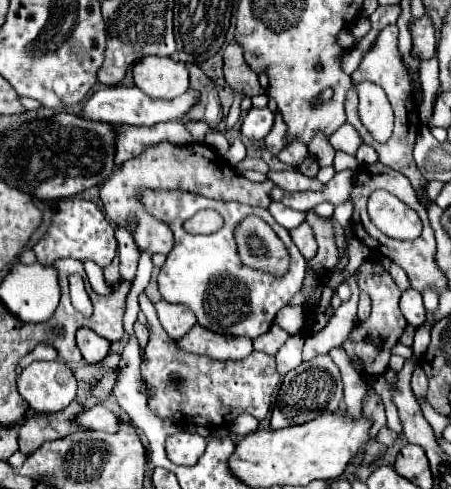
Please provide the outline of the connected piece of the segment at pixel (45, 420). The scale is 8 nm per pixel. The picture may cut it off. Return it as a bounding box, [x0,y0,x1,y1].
[19,400,84,456]

